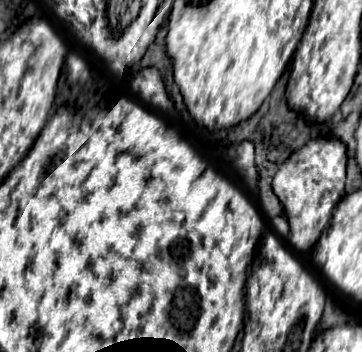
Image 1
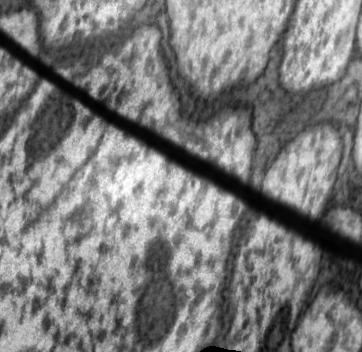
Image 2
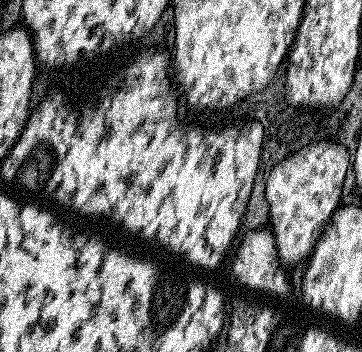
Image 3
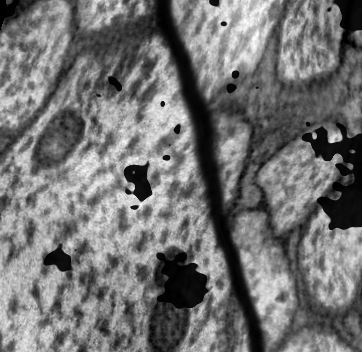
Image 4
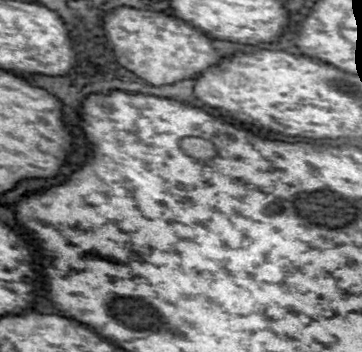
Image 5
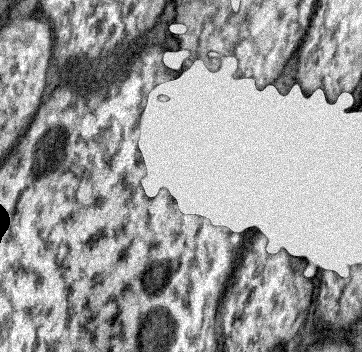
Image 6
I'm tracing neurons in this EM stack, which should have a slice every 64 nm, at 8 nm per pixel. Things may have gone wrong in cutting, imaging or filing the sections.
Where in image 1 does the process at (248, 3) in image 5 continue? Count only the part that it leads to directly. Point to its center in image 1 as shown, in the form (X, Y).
(344, 266)

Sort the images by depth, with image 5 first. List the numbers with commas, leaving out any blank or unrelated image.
5, 2, 4, 3, 6, 1

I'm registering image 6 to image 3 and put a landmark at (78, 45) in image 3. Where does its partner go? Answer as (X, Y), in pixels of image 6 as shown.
(87, 28)

